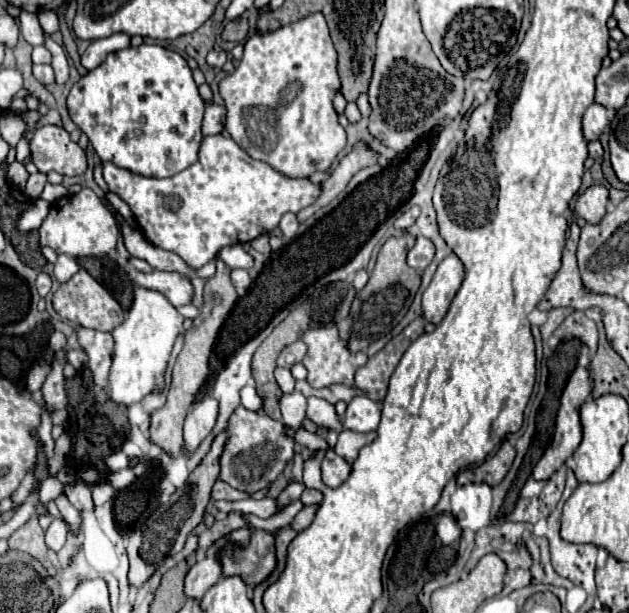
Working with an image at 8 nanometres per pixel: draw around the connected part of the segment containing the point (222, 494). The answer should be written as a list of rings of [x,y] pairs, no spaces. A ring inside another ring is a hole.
[[[217,479],[215,481],[215,485],[213,485],[213,499],[225,499],[225,501],[237,501],[237,499],[243,499],[241,497],[241,491],[237,491],[237,489],[233,489],[231,485],[227,485],[225,481],[221,481],[221,479]]]

